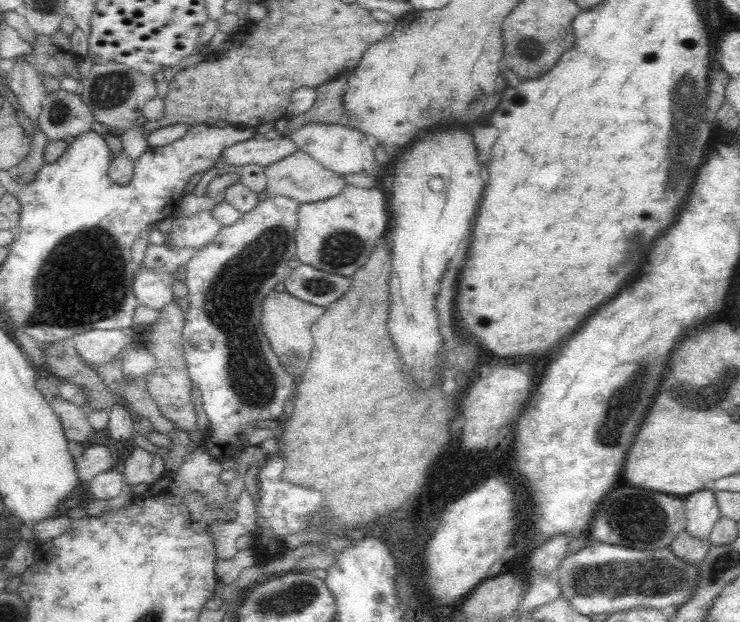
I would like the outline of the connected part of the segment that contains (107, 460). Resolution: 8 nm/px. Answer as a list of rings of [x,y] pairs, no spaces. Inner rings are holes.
[[[102,444],[86,446],[82,456],[76,458],[76,472],[82,482],[86,482],[86,480],[90,482],[94,476],[98,476],[102,472],[110,472],[114,466],[116,464],[114,464],[114,456],[112,456],[110,448],[102,446]]]

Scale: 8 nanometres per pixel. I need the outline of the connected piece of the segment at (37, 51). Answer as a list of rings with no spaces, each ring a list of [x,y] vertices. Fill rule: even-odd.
[[[62,30],[54,32],[52,36],[36,34],[34,42],[28,42],[28,44],[32,46],[32,52],[14,58],[14,62],[32,64],[42,80],[46,76],[52,76],[56,80],[62,80],[64,76],[74,80],[82,78],[78,72],[78,62],[84,58],[82,54],[72,50],[70,34],[64,34]]]

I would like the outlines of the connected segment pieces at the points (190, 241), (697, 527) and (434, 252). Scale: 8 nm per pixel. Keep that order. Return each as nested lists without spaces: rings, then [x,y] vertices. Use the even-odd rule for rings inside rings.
[[[202,212],[194,218],[178,216],[172,222],[172,232],[170,232],[168,240],[172,242],[174,248],[200,250],[200,248],[212,244],[220,230],[222,230],[222,224],[210,212]]]
[[[698,490],[684,496],[686,508],[686,532],[698,540],[710,540],[716,522],[722,518],[716,502],[716,494],[710,490]]]
[[[436,128],[418,136],[418,140],[402,150],[398,158],[392,158],[392,178],[394,184],[388,190],[386,200],[386,204],[390,204],[390,234],[386,238],[394,246],[390,332],[406,366],[412,368],[412,376],[430,384],[432,378],[428,376],[432,376],[432,368],[436,364],[434,352],[442,344],[438,312],[434,308],[436,294],[440,290],[438,280],[442,280],[448,260],[456,252],[476,214],[478,200],[486,188],[486,168],[478,160],[476,148],[472,146],[472,134],[468,130]],[[430,178],[442,178],[444,188],[440,192],[432,192],[428,184]]]

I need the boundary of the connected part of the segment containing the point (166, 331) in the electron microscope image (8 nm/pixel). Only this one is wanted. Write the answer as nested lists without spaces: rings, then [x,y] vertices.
[[[174,298],[166,308],[162,308],[160,312],[160,320],[156,324],[150,326],[152,338],[150,342],[142,342],[142,346],[152,352],[158,360],[158,368],[154,370],[154,374],[146,376],[146,390],[152,394],[154,402],[158,404],[160,412],[182,432],[188,434],[190,440],[194,440],[198,446],[202,444],[204,436],[200,432],[198,426],[198,416],[194,412],[194,400],[192,400],[192,378],[190,378],[190,370],[188,370],[188,362],[186,362],[186,352],[184,352],[184,344],[182,344],[182,334],[186,328],[186,312],[182,310],[182,298]]]

